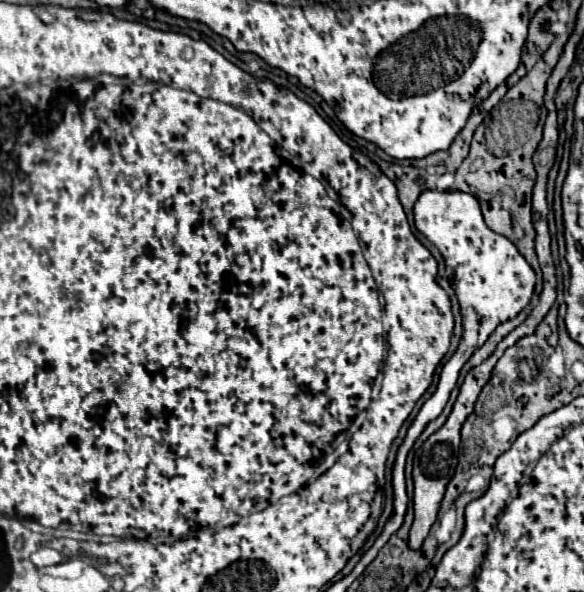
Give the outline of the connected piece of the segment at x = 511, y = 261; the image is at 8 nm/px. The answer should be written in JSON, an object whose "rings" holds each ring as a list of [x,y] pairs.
{"rings":[[[425,190],[417,198],[413,214],[417,230],[427,236],[445,258],[461,312],[473,308],[477,316],[479,348],[499,324],[515,318],[529,304],[535,290],[535,272],[509,238],[487,228],[479,202],[471,194],[459,190]]]}

